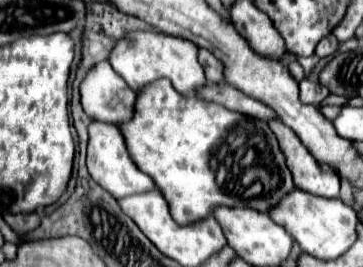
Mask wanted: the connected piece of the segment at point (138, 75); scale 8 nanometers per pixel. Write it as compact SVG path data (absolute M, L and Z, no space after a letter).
M133 31L125 35L121 43L113 47L109 63L115 69L115 73L127 81L127 85L133 91L139 91L147 83L161 77L167 77L173 83L173 87L183 95L195 95L195 91L207 83L203 67L197 61L197 45L187 39L163 35L157 31Z

